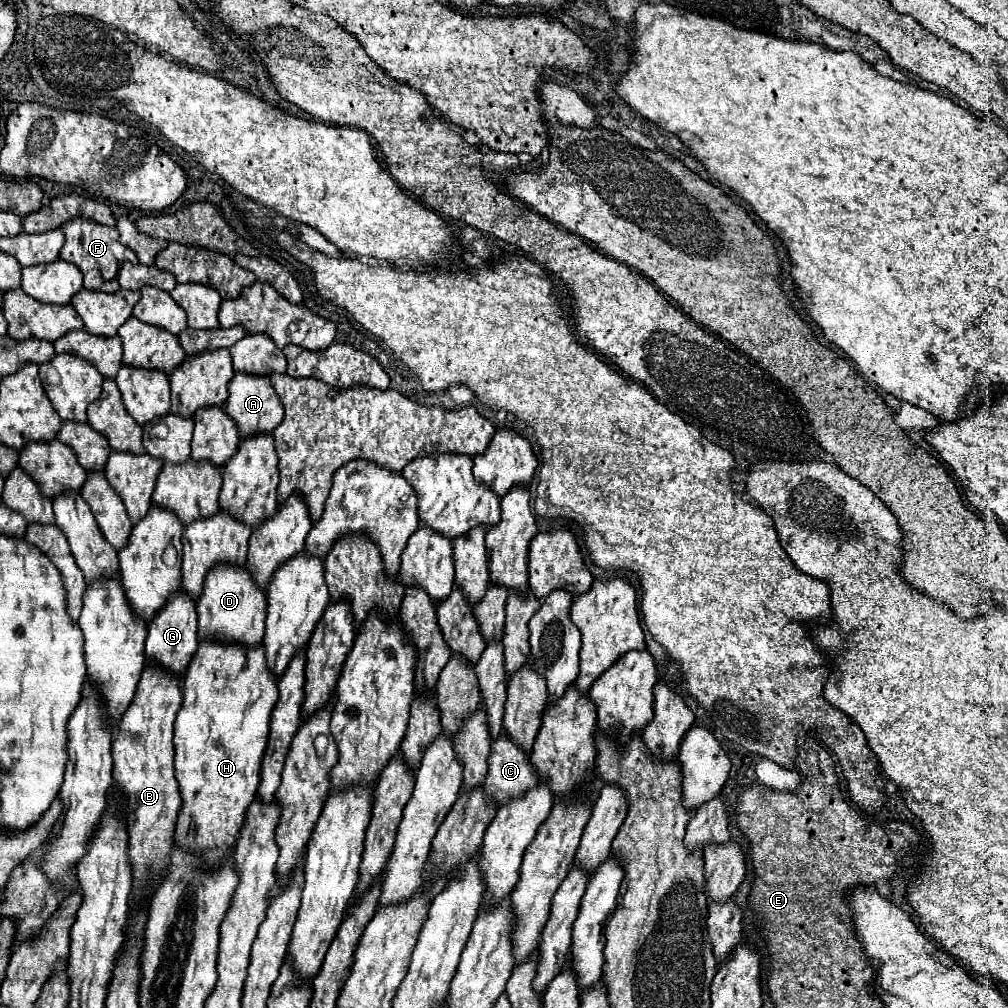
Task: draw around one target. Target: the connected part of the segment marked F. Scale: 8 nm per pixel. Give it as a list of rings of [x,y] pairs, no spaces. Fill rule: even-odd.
[[[73,217],[61,225],[61,231],[65,233],[65,245],[61,249],[61,259],[75,263],[81,269],[81,273],[85,277],[83,285],[87,289],[115,293],[119,289],[119,283],[117,283],[119,265],[123,261],[137,263],[135,251],[129,249],[127,245],[119,243],[119,233],[115,227],[107,227],[107,225],[101,225],[93,219],[85,219],[85,217]]]

